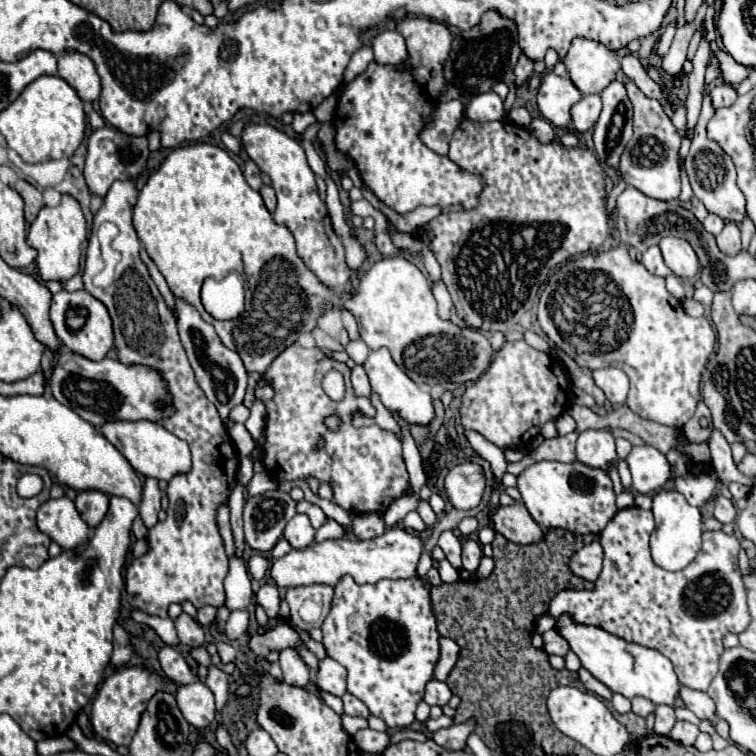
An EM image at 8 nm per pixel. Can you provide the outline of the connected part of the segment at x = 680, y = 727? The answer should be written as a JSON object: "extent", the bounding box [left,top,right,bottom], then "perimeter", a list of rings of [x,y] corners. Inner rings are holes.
{"extent":[670,721,698,745],"perimeter":[[[676,721],[676,725],[670,731],[670,739],[682,743],[682,745],[694,745],[696,737],[698,737],[698,725],[692,725],[688,721]]]}

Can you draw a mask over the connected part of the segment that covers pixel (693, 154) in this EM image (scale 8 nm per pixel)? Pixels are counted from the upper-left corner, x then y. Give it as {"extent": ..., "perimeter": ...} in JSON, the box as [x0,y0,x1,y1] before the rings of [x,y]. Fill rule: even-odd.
{"extent":[684,97,746,223],"perimeter":[[[704,97],[700,119],[698,119],[698,123],[694,127],[692,147],[690,147],[690,153],[688,153],[688,157],[684,161],[684,167],[686,167],[686,173],[690,177],[690,185],[692,185],[694,197],[698,197],[710,213],[722,217],[724,221],[742,223],[742,219],[746,217],[746,209],[744,209],[746,201],[744,201],[742,191],[736,185],[736,169],[734,169],[734,163],[720,149],[720,145],[716,141],[710,141],[706,137],[706,123],[710,121],[712,115],[714,115],[714,107],[710,105],[710,97]]]}

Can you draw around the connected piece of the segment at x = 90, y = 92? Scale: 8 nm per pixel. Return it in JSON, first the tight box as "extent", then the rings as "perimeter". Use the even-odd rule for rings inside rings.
{"extent":[58,51,100,101],"perimeter":[[[64,51],[58,55],[58,75],[78,93],[82,101],[96,101],[100,97],[100,77],[94,69],[94,63],[90,57],[76,53],[76,51]]]}

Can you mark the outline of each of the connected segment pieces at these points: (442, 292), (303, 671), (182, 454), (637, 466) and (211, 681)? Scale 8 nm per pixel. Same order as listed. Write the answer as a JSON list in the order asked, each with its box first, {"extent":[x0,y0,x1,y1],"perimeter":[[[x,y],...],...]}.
[{"extent":[432,281,452,319],"perimeter":[[[436,281],[432,283],[432,293],[438,301],[438,313],[442,319],[450,319],[450,307],[452,307],[452,299],[450,299],[450,293],[444,285],[444,281]]]},{"extent":[280,649,310,687],"perimeter":[[[284,649],[280,651],[280,669],[284,675],[284,683],[296,685],[296,687],[306,687],[310,683],[310,669],[304,665],[300,655],[294,649]]]},{"extent":[102,421,192,481],"perimeter":[[[112,421],[102,427],[104,437],[128,459],[134,471],[142,473],[144,477],[156,477],[170,481],[176,475],[188,473],[192,467],[188,443],[166,431],[160,423],[152,421]]]},{"extent":[626,445,672,493],"perimeter":[[[650,445],[632,447],[632,451],[626,457],[626,463],[634,479],[634,489],[638,493],[658,491],[672,477],[670,463],[664,457],[664,453]]]},{"extent":[204,665,230,711],"perimeter":[[[210,665],[204,683],[208,685],[208,689],[216,697],[216,711],[222,711],[224,705],[226,705],[226,701],[228,701],[228,689],[230,689],[228,675],[222,669],[218,669],[216,665]]]}]

